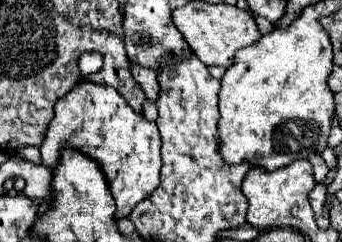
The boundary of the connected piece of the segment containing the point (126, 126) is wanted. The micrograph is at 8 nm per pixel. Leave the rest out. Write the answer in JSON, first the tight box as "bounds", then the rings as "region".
{"bounds":[41,82,161,218],"region":[[[81,82],[65,94],[65,98],[55,102],[55,116],[41,144],[41,158],[47,168],[57,164],[63,146],[73,146],[101,164],[117,202],[115,218],[129,216],[131,210],[159,186],[161,138],[157,124],[137,114],[111,86]]]}

